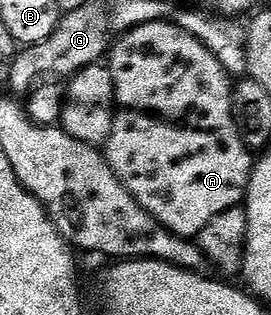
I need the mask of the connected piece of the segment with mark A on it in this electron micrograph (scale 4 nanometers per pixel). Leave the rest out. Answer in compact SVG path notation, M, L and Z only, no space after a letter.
M172 20L143 23L139 27L135 27L130 33L122 33L113 42L107 54L107 67L111 71L113 86L115 87L115 116L111 135L103 146L105 162L109 164L111 171L115 171L119 183L123 183L123 187L127 187L131 196L164 229L171 230L177 237L196 238L197 233L203 231L203 227L207 227L207 223L211 223L211 219L215 219L215 215L219 215L228 209L236 209L244 202L245 194L249 191L249 180L253 174L255 157L245 145L245 141L241 137L241 129L237 126L237 117L233 114L235 85L231 80L231 75L219 63L219 59L215 59L215 55L211 55L211 51L207 51L207 47L203 47L203 43L199 43L199 39L195 39L195 35L183 31Z

